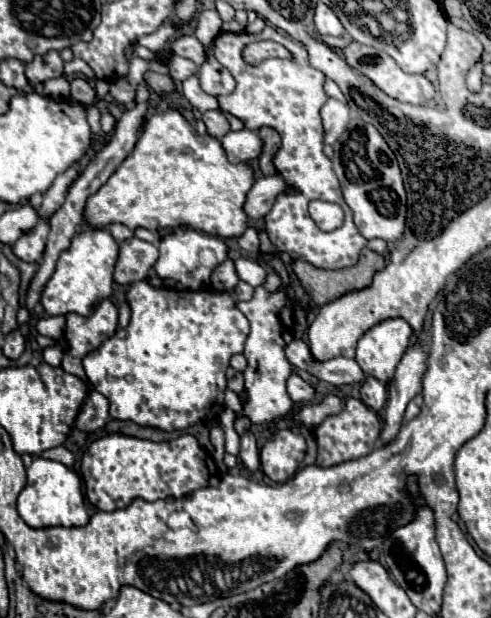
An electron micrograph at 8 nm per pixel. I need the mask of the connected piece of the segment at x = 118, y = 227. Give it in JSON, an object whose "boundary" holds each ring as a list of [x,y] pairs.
{"boundary":[[[110,224],[108,232],[116,238],[116,242],[124,242],[124,240],[128,240],[128,238],[134,236],[134,232],[130,228],[126,228],[124,224]]]}

